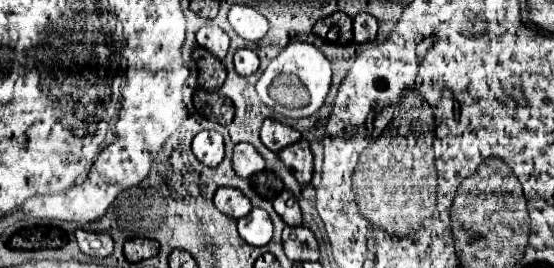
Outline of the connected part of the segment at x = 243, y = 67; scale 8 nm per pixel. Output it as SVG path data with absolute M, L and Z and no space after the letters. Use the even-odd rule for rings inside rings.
M244 47L244 49L236 51L236 55L234 55L234 65L236 65L236 71L238 71L240 75L252 75L252 73L258 71L260 59L258 59L258 55L256 55L252 49Z

